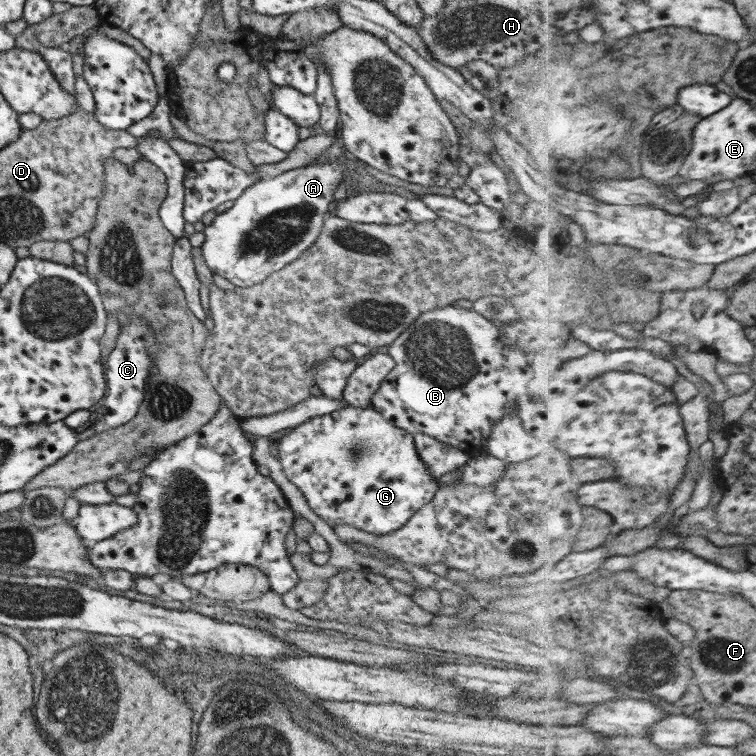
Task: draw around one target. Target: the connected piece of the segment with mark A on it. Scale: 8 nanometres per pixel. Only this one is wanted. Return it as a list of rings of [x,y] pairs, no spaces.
[[[345,163],[306,165],[285,171],[274,178],[260,178],[259,182],[247,188],[225,212],[216,215],[212,224],[205,226],[205,241],[202,244],[203,257],[210,272],[219,274],[235,286],[245,288],[260,283],[272,272],[279,271],[299,256],[320,236],[326,216],[335,202],[334,192],[349,173]]]

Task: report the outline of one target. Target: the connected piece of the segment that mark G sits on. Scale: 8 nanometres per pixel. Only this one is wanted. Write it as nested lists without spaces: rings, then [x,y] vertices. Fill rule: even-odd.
[[[344,407],[343,409],[335,410],[322,416],[314,416],[310,420],[304,421],[300,426],[292,428],[289,432],[284,435],[281,439],[279,436],[275,438],[277,444],[277,450],[279,451],[280,458],[278,459],[283,467],[283,472],[287,476],[288,480],[295,484],[306,498],[309,506],[331,527],[335,524],[346,524],[357,528],[358,530],[364,530],[373,535],[387,535],[399,528],[402,528],[411,518],[412,515],[422,508],[425,504],[428,504],[439,489],[439,483],[437,480],[430,476],[428,469],[424,465],[422,460],[415,449],[413,441],[413,435],[406,432],[404,429],[397,427],[394,423],[386,420],[376,409],[369,408],[358,408],[358,407]]]

